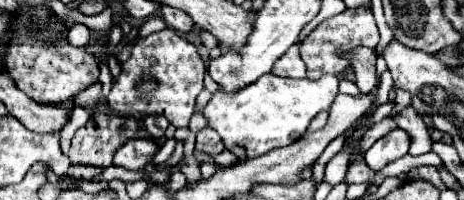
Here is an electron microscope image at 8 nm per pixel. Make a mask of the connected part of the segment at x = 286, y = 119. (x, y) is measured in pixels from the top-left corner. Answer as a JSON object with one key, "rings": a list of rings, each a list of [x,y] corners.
{"rings":[[[266,73],[258,83],[250,83],[250,87],[242,87],[242,91],[234,95],[226,95],[226,91],[218,87],[202,113],[208,127],[218,131],[226,149],[244,161],[294,143],[316,113],[330,109],[338,95],[338,83],[340,79],[336,75],[322,75],[322,79],[310,81]]]}

